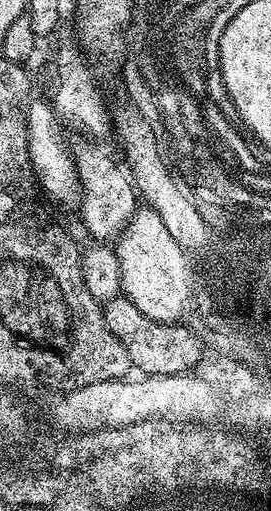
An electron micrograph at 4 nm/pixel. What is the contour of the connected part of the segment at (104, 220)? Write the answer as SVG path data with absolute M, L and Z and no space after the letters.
M83 141L87 143L81 144L78 149L74 150L73 158L75 160L76 180L79 184L79 190L81 193L81 202L79 202L79 215L81 218L82 228L88 233L88 231L94 235L95 240L101 243L109 243L116 240L119 236L119 232L127 226L134 215L137 204L138 196L134 188L134 184L130 179L130 176L126 173L126 170L120 165L115 163L114 159L103 150L99 149L98 144Z

